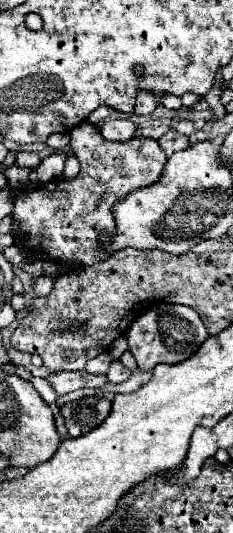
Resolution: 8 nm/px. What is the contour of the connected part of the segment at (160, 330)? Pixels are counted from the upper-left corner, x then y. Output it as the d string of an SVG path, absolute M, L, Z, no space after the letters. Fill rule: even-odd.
M159 303L149 307L131 323L127 331L129 351L133 353L137 367L141 371L153 371L157 363L179 363L189 359L207 337L209 333L201 317L191 307L175 303Z

